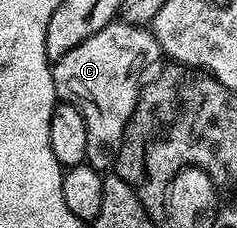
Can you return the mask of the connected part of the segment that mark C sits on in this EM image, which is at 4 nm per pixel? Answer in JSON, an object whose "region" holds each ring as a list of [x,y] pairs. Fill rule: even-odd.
{"region":[[[112,21],[93,37],[81,41],[77,49],[69,49],[65,57],[54,60],[51,68],[55,94],[73,105],[85,117],[86,166],[107,173],[114,168],[115,159],[125,137],[125,129],[139,100],[143,67],[160,58],[159,43],[154,30],[138,23]]]}

